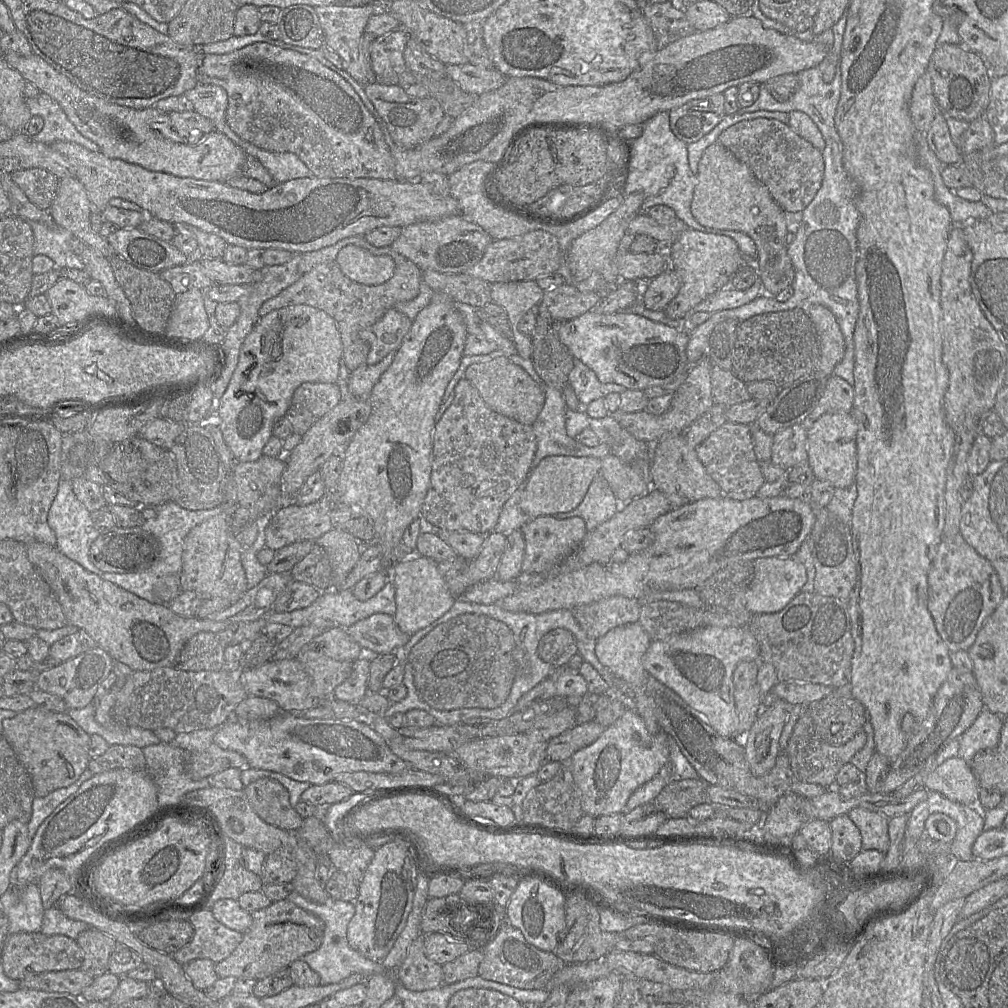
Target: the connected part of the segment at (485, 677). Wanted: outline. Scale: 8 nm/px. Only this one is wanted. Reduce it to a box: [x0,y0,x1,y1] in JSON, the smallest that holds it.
[407,614,516,711]

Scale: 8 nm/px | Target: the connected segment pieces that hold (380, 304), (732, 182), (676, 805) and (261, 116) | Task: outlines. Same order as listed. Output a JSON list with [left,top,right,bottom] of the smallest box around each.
[[259,253,423,372],[691,143,795,296],[653,779,709,818],[197,42,397,180]]

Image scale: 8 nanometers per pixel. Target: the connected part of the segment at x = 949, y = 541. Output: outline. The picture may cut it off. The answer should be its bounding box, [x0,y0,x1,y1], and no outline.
[928,533,1004,651]

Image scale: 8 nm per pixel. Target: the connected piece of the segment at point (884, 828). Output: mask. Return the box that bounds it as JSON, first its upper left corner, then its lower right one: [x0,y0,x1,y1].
[847,808,890,852]

